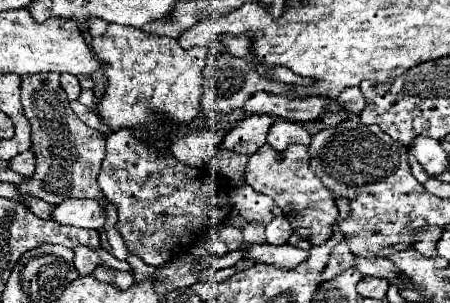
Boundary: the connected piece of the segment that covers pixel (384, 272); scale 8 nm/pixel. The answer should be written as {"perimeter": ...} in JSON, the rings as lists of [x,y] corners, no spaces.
{"perimeter":[[[356,257],[356,269],[358,269],[362,275],[384,277],[384,279],[388,279],[388,283],[392,283],[392,285],[402,283],[402,279],[396,275],[396,265],[390,263],[390,259],[386,259],[386,257],[376,257],[376,259]]]}

